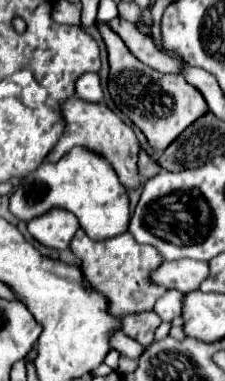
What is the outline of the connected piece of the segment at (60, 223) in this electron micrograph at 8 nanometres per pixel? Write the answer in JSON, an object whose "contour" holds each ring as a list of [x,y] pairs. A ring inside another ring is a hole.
{"contour":[[[52,208],[50,212],[44,212],[42,216],[28,222],[28,232],[38,242],[50,248],[60,248],[60,250],[70,244],[78,228],[80,224],[76,216],[62,208]]]}

